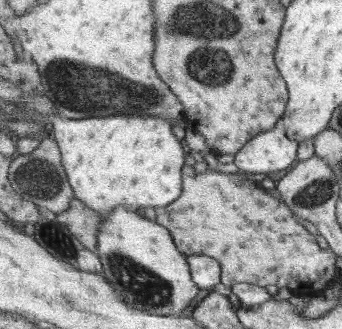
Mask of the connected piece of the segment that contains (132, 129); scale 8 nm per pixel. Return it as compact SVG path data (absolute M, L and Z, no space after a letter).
M115 115L86 119L55 119L52 117L50 136L62 152L62 165L66 168L76 198L102 215L115 207L132 209L166 207L183 193L183 168L189 164L188 148L172 129L173 123L164 116Z

